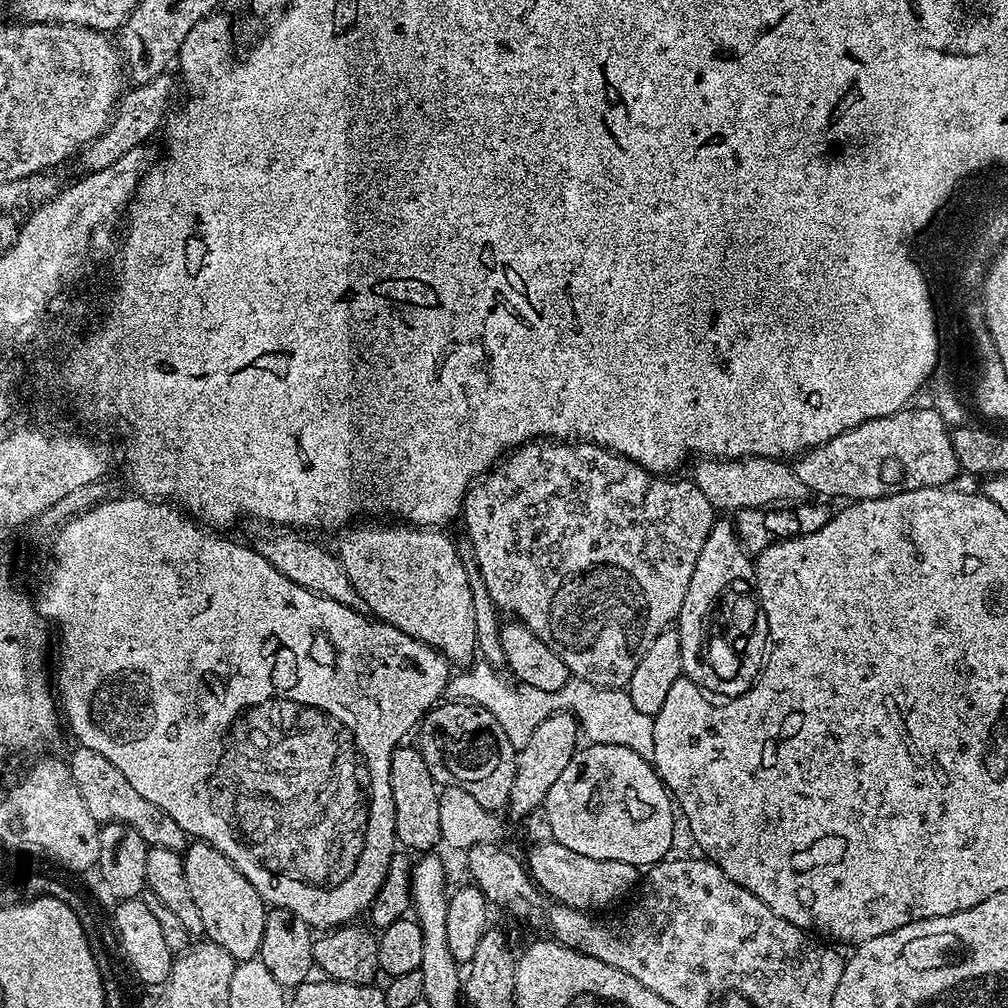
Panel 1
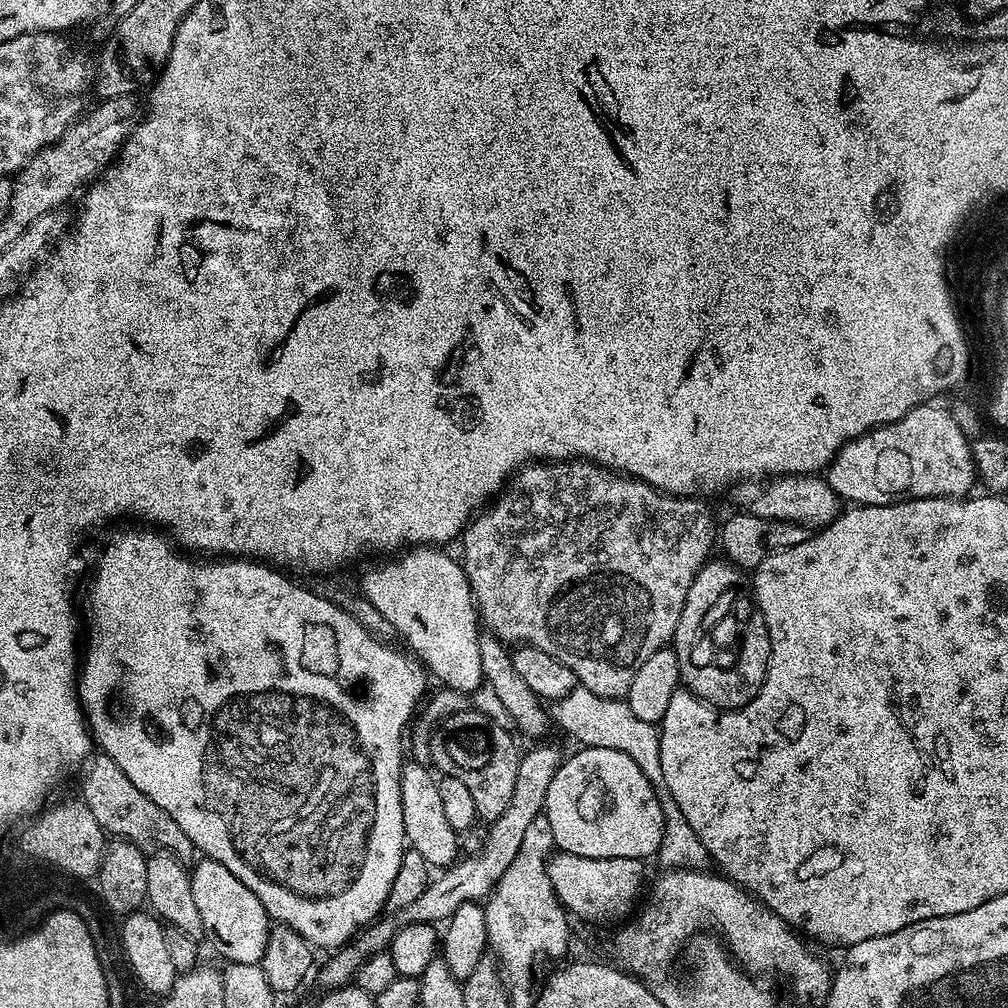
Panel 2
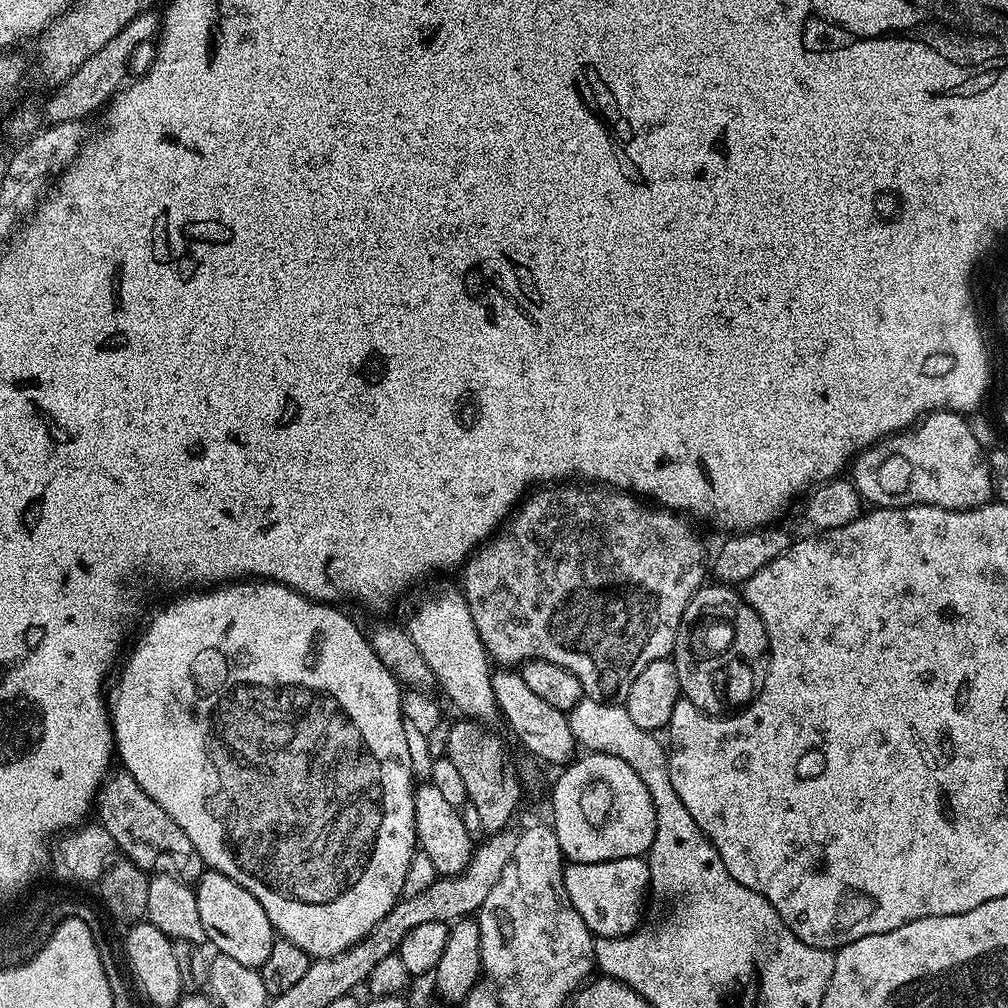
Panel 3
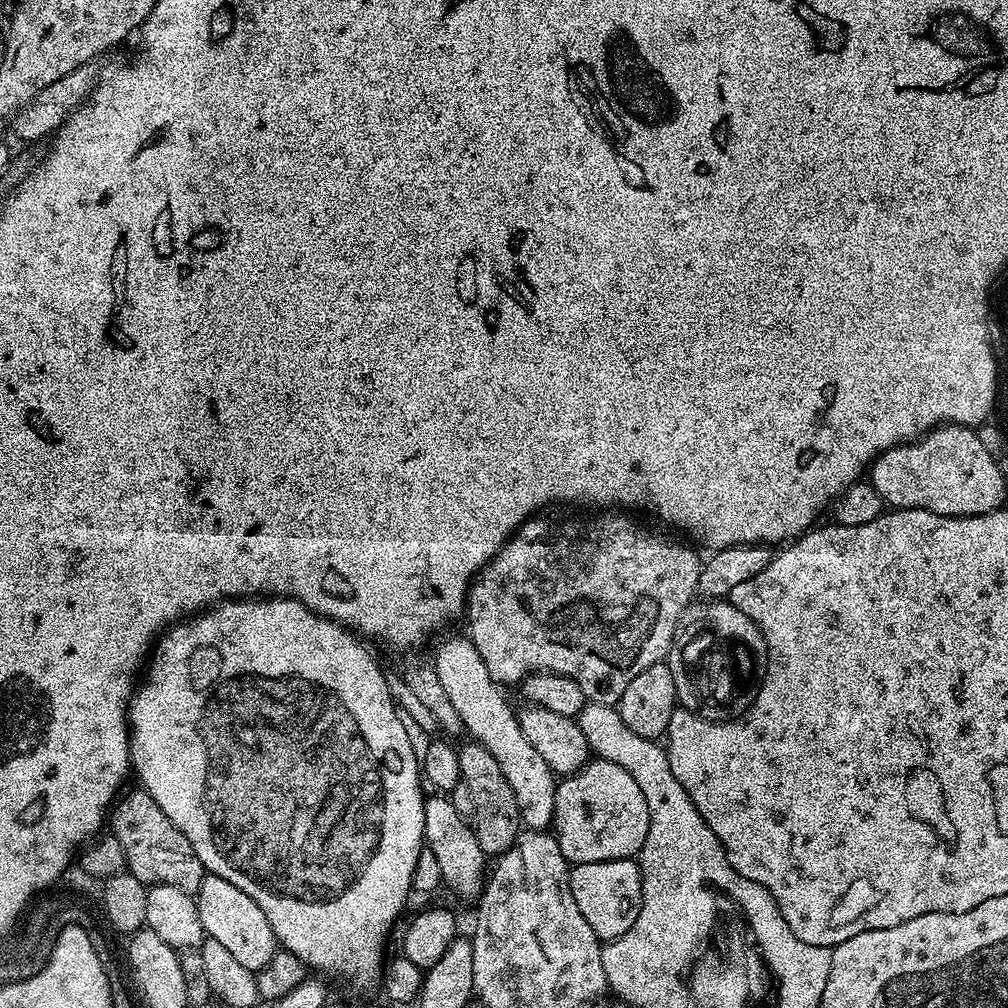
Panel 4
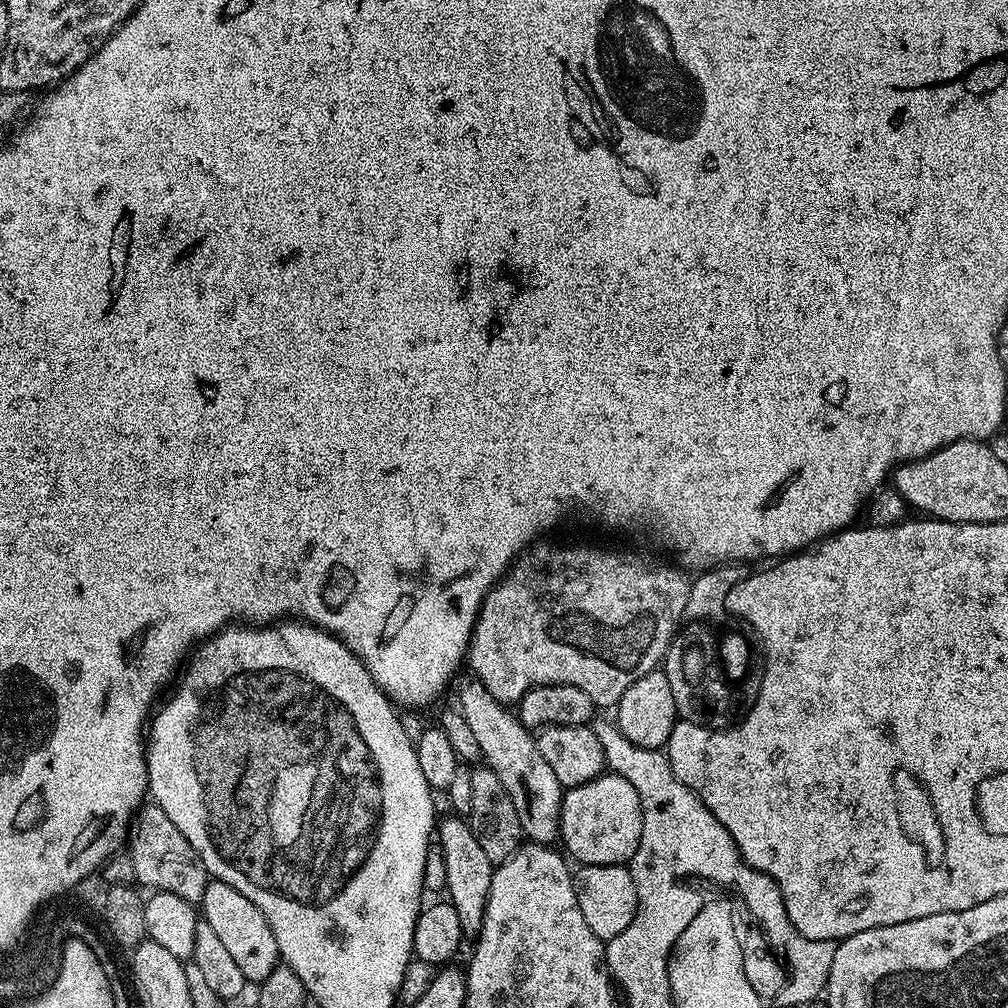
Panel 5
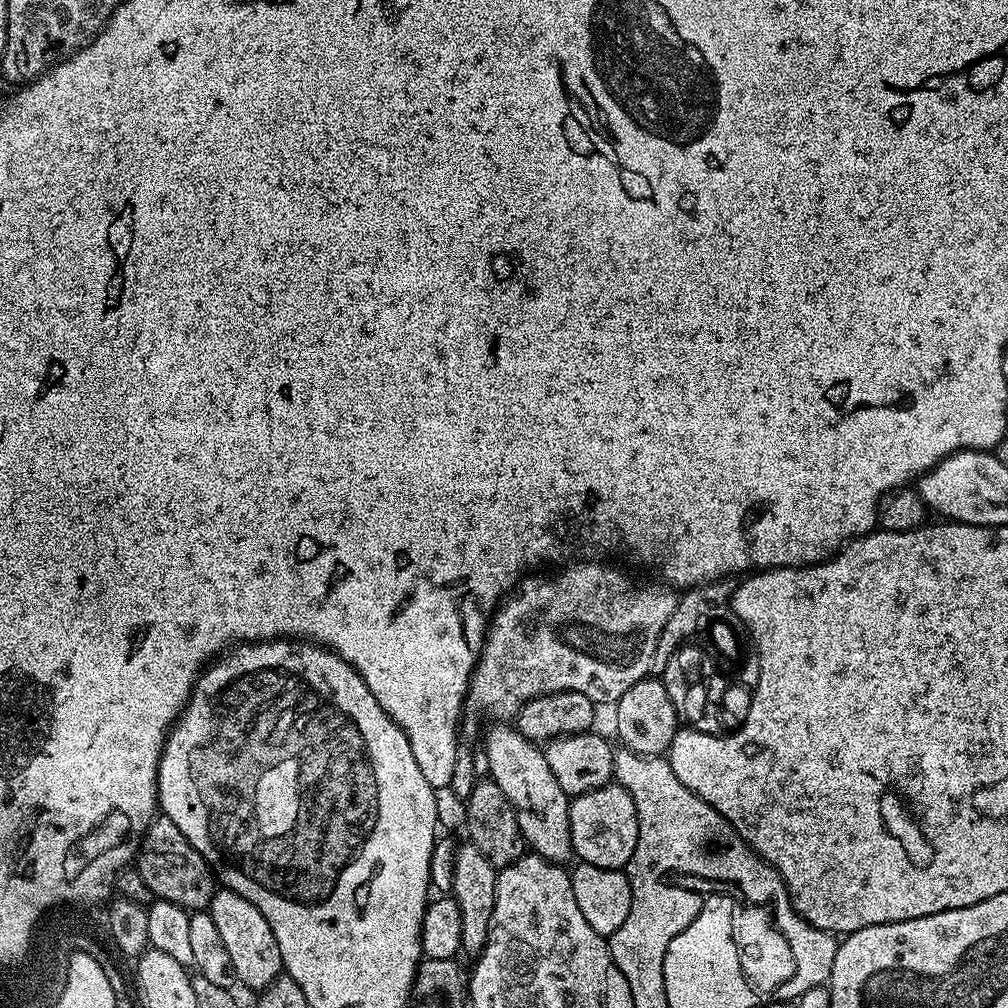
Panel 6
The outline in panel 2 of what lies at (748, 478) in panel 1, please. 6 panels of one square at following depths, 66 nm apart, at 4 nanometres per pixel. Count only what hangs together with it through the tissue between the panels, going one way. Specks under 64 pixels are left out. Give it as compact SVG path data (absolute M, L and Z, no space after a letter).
M820 474L773 476L763 482L746 480L735 485L737 509L761 516L767 520L789 520L812 530L825 528L834 523L842 511L840 495L828 485Z

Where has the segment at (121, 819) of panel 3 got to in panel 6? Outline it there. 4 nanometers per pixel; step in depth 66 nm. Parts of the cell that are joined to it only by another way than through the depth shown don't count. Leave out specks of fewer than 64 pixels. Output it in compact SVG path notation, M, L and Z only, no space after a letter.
M163 814L157 815L144 831L134 868L155 899L174 902L174 906L187 908L189 913L205 911L211 905L212 895L218 891L218 880L212 867L198 850L194 850L194 846L190 846L186 834L182 834L182 830L178 830L178 826Z

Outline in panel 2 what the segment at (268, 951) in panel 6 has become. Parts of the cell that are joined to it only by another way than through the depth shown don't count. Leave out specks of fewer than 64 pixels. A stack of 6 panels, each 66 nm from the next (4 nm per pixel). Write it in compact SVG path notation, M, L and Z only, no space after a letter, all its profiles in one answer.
M200 858L195 861L196 869L191 869L192 893L194 894L194 903L198 906L198 914L202 914L202 926L204 927L204 936L206 940L216 947L216 952L220 956L225 956L225 961L234 964L259 964L266 950L268 933L270 931L270 917L268 911L258 902L258 898L222 862L214 862L207 858Z

